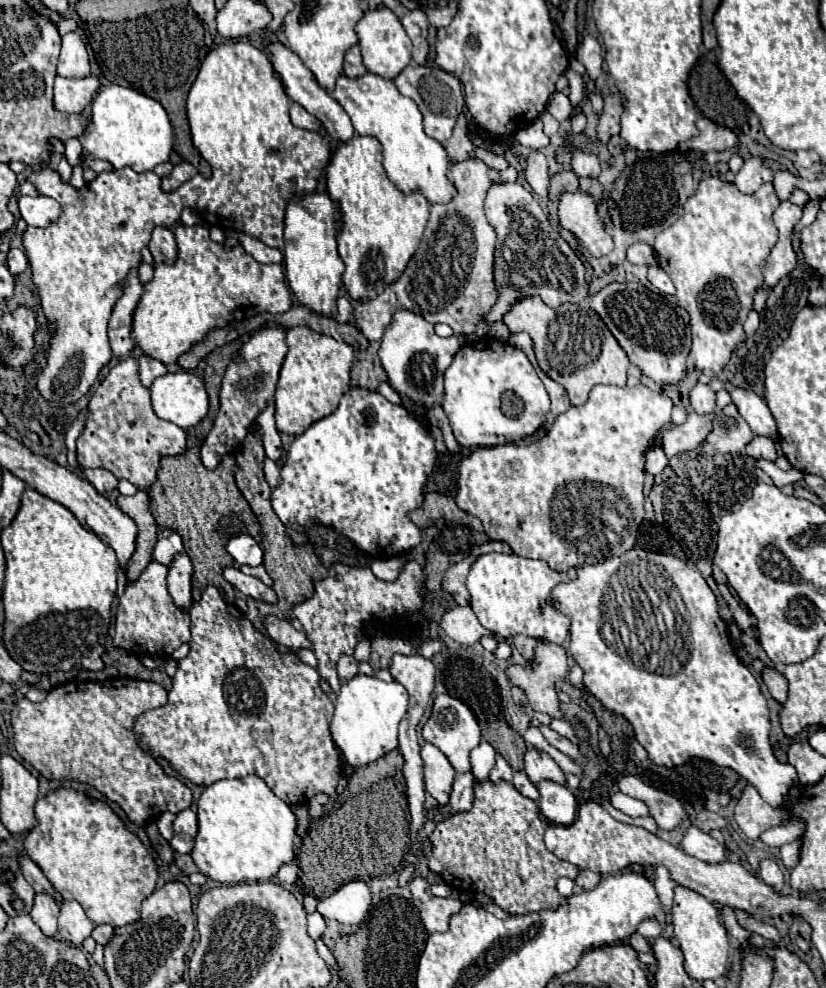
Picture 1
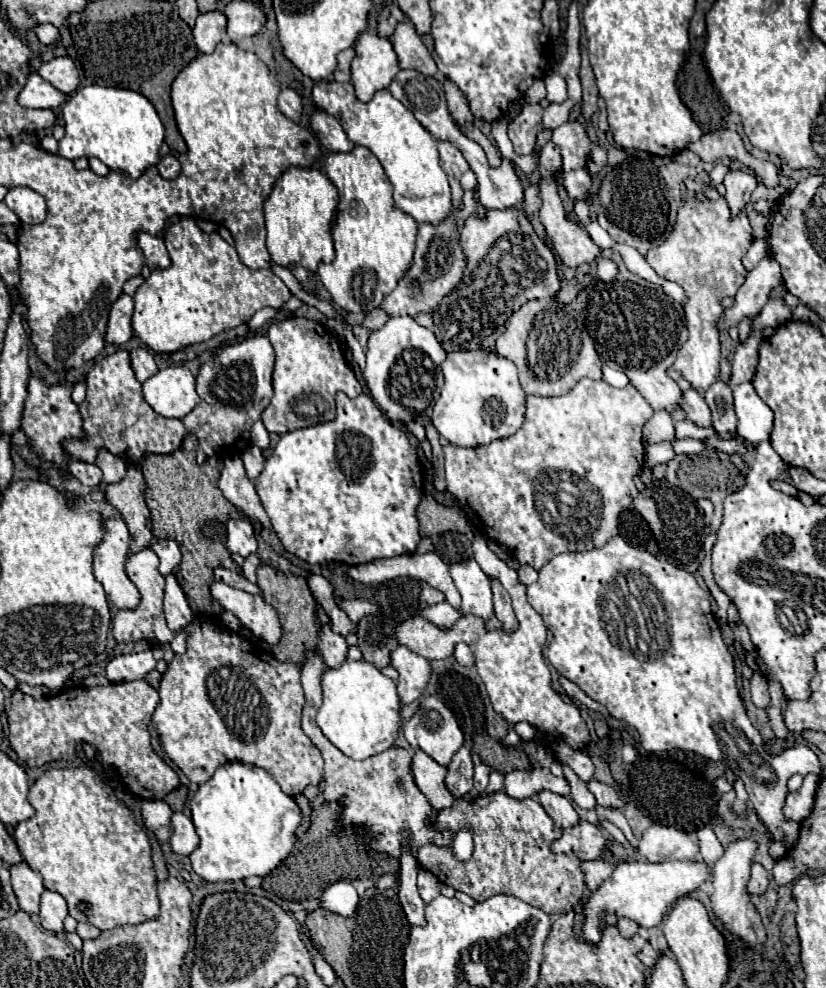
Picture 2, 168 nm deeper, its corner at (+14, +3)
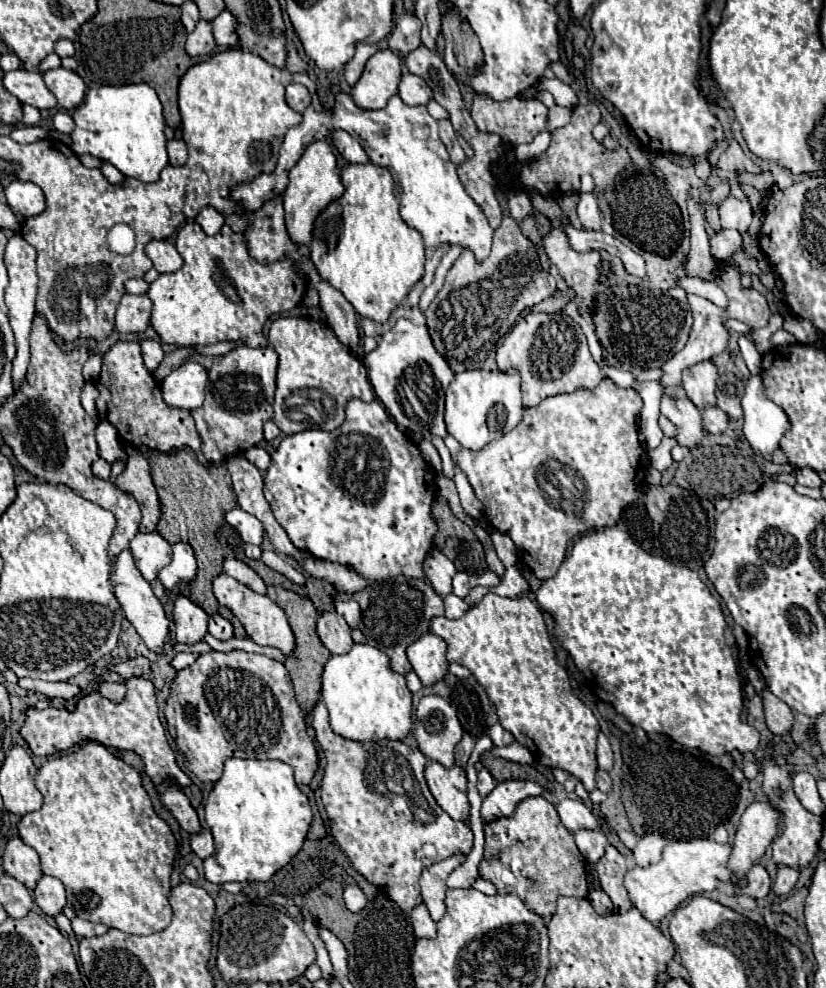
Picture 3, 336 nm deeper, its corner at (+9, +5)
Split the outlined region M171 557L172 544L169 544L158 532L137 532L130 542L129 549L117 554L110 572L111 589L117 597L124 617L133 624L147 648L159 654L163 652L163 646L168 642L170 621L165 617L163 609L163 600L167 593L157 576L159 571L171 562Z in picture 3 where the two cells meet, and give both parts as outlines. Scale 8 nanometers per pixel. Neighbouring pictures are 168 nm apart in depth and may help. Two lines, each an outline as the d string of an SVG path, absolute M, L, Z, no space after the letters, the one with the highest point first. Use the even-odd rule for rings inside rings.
M158 532L142 533L132 538L129 549L141 576L149 582L159 601L165 600L166 591L157 576L159 571L171 562L172 544L162 538Z
M124 549L117 554L116 561L111 567L110 584L124 617L127 617L127 620L133 624L147 648L152 652L161 654L164 650L163 646L168 642L167 635L170 621L165 617L164 602L157 599L149 582L137 570L131 549Z

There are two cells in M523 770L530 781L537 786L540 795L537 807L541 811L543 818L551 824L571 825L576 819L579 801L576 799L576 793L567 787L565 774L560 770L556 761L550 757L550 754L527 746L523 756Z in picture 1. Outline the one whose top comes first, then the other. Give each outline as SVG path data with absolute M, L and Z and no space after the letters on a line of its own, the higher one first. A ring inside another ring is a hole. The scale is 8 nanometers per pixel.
M527 746L523 756L523 770L528 775L530 781L536 786L543 779L567 785L566 776L560 770L556 761L550 757L550 754L540 751L540 749Z
M543 779L538 782L537 789L540 795L537 807L543 818L558 825L571 825L575 821L579 801L576 799L576 793L567 785Z

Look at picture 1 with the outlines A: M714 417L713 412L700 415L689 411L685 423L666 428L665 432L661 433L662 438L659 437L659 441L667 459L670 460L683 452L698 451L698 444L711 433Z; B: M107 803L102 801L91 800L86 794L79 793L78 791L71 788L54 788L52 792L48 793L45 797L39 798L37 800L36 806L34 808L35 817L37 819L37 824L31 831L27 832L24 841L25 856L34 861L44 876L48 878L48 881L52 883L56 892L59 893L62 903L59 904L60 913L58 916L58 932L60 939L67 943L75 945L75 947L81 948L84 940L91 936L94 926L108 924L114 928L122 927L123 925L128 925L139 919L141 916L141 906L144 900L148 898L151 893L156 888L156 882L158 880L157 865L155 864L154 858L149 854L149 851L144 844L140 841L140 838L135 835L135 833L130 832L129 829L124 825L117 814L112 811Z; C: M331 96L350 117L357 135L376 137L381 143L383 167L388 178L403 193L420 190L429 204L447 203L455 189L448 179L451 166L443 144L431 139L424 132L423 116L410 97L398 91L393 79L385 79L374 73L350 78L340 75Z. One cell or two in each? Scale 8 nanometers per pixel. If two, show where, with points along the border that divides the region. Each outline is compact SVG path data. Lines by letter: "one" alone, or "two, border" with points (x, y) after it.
A: one
B: two, border (63, 900), (76, 901), (94, 925)
C: one

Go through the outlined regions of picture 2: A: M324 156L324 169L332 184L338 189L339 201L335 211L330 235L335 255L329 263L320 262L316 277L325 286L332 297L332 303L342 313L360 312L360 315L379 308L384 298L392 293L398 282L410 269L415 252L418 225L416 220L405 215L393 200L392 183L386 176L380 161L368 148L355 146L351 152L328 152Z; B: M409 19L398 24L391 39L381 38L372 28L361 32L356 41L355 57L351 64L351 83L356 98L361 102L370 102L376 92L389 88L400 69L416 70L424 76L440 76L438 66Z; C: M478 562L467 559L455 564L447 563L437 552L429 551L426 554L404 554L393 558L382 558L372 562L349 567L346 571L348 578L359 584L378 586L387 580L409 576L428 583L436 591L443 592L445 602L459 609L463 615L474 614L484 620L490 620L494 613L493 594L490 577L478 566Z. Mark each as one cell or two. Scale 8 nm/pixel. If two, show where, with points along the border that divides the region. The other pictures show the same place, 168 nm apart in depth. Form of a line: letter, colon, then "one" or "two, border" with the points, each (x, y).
A: one
B: two, border (391, 39), (390, 43), (400, 68)
C: two, border (450, 564), (448, 570), (460, 597), (459, 608)

